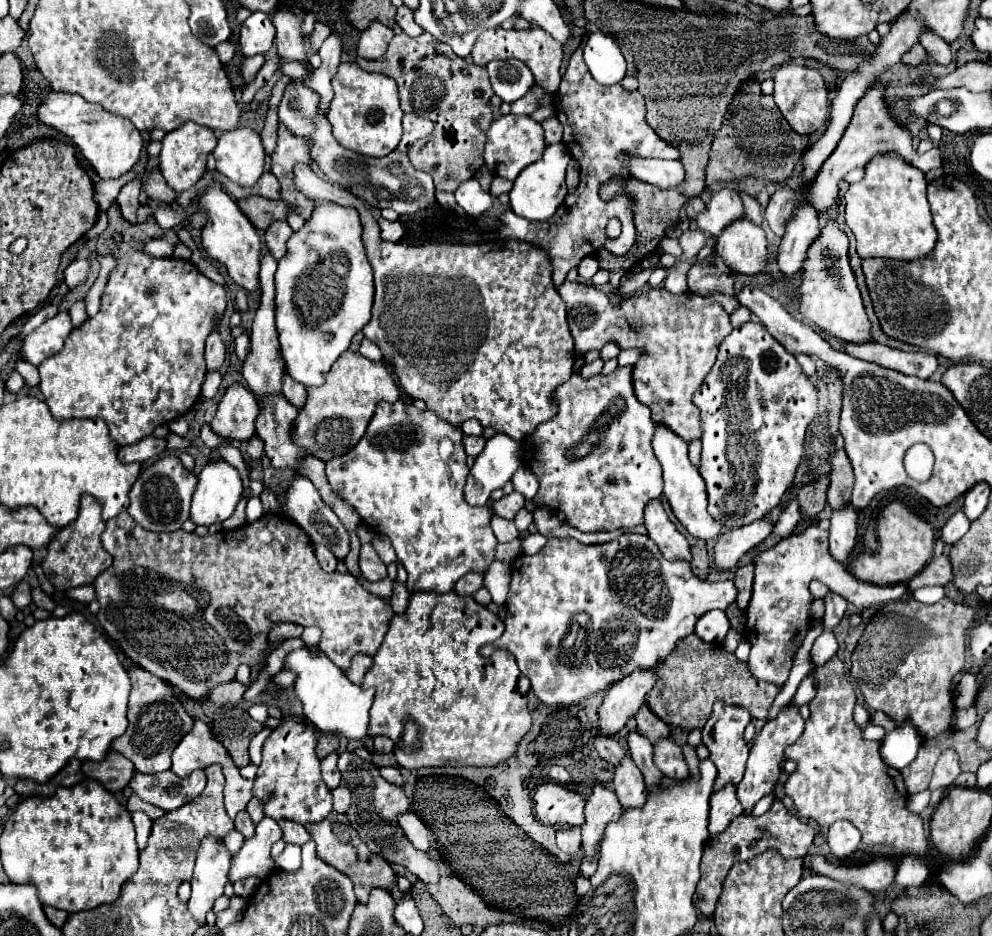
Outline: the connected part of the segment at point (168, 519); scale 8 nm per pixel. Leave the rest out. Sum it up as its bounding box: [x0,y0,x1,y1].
[129,455,197,531]

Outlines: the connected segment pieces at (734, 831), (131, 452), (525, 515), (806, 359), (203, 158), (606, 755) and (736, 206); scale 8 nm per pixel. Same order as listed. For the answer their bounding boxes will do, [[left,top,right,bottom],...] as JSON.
[[695,799,819,917],[119,435,167,463],[515,507,533,531],[795,353,815,377],[159,123,217,193],[595,737,625,767],[695,189,745,237]]

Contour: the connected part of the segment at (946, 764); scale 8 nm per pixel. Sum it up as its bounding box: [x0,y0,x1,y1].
[929,749,961,791]

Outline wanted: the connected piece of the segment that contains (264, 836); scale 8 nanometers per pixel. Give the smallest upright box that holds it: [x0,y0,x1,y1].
[229,817,283,883]

